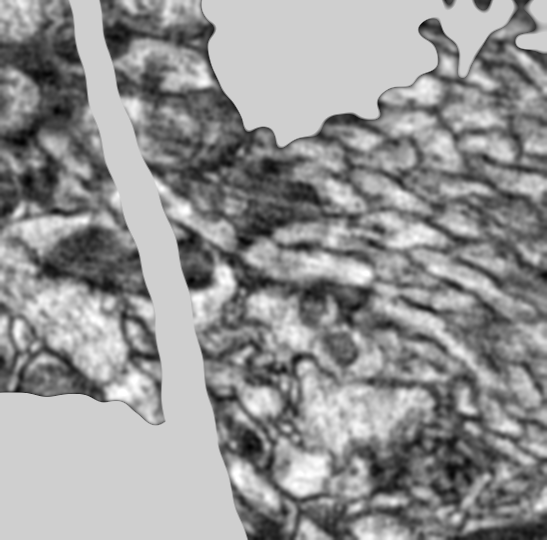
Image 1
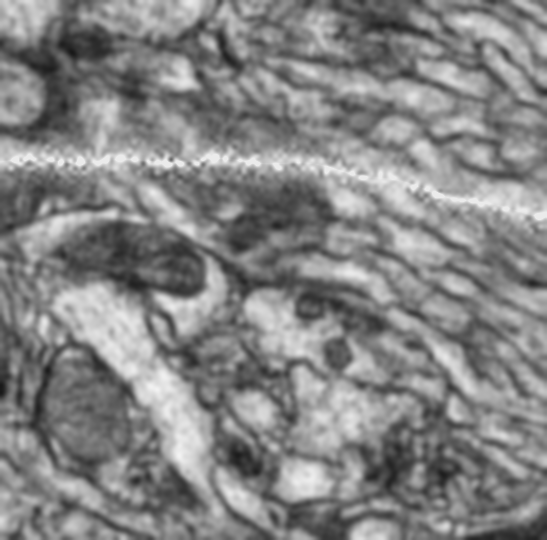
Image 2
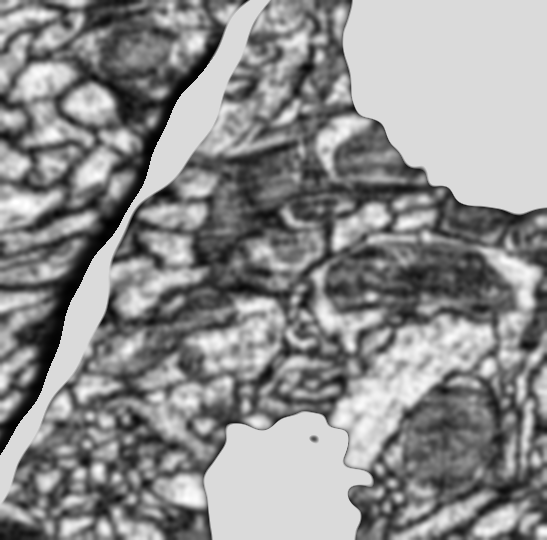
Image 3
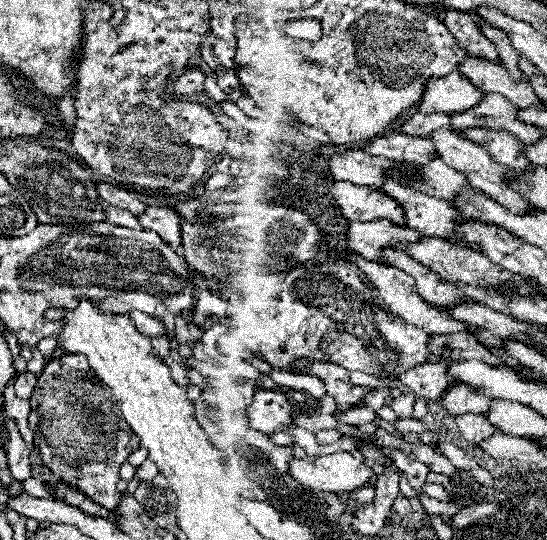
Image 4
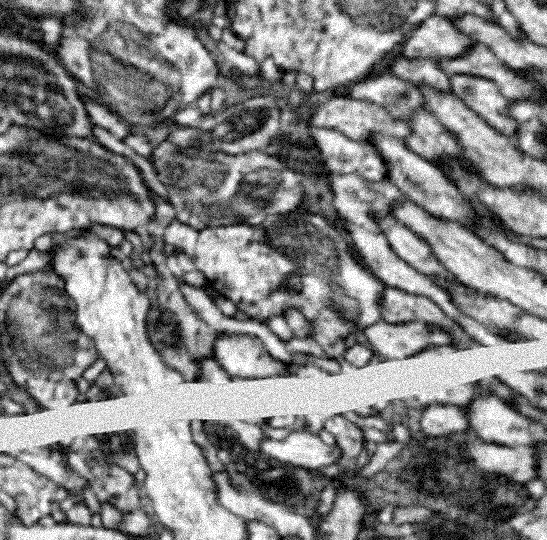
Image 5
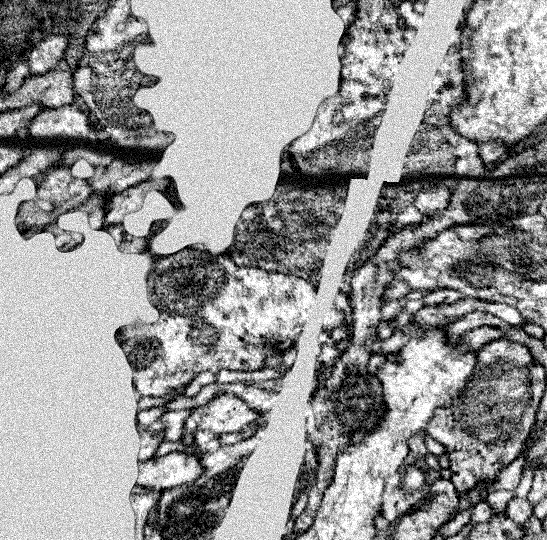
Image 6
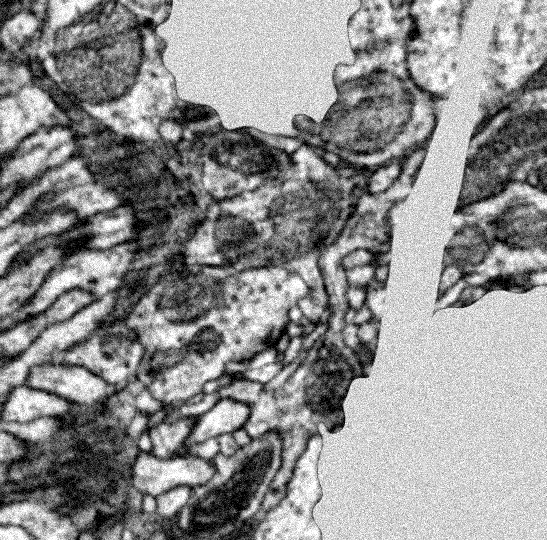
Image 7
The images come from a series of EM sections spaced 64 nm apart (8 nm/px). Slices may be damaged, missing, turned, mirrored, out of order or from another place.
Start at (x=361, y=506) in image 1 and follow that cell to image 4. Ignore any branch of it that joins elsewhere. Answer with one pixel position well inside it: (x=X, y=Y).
(x=367, y=494)

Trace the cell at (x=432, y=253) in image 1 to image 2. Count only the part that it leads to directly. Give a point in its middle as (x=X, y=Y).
(x=533, y=336)

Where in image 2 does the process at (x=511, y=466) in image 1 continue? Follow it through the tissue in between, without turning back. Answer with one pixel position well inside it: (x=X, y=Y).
(x=491, y=479)

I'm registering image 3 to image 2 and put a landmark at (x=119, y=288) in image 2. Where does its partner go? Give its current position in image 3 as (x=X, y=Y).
(x=420, y=313)

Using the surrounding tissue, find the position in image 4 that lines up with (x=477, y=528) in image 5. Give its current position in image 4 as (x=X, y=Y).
(x=517, y=521)

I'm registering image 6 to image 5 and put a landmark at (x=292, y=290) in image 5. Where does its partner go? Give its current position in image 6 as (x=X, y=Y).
(x=200, y=338)

